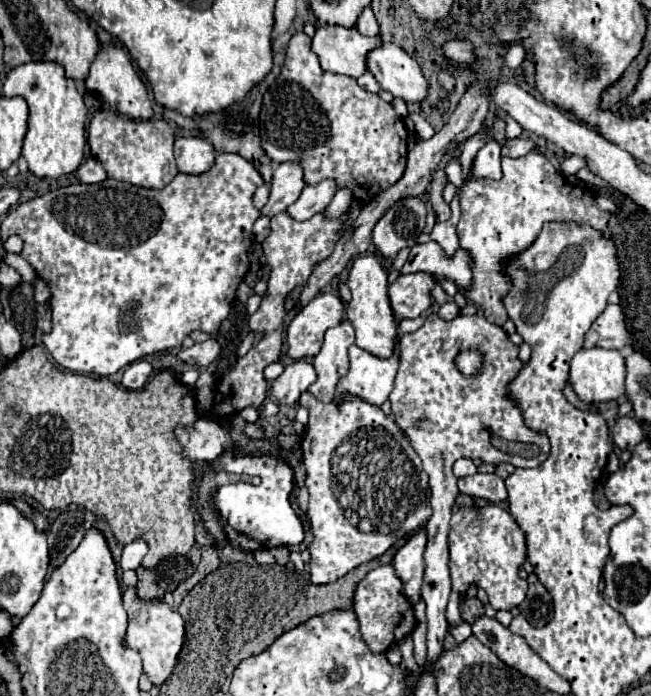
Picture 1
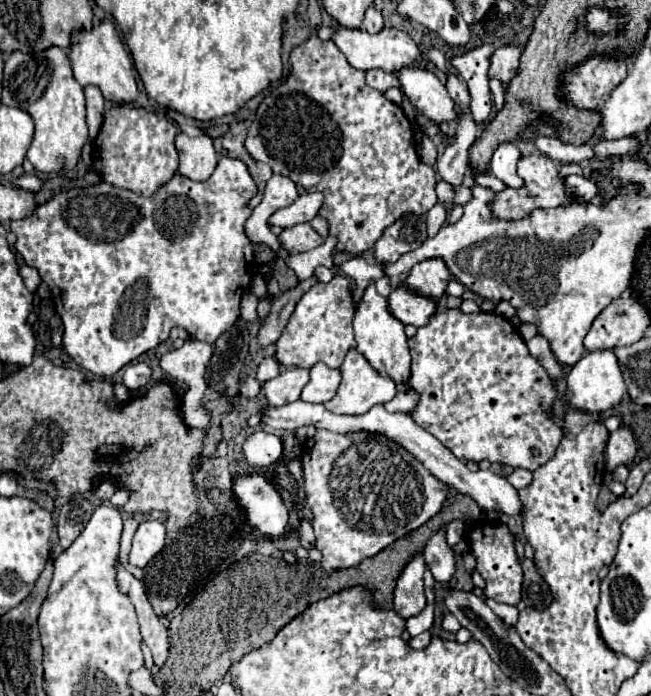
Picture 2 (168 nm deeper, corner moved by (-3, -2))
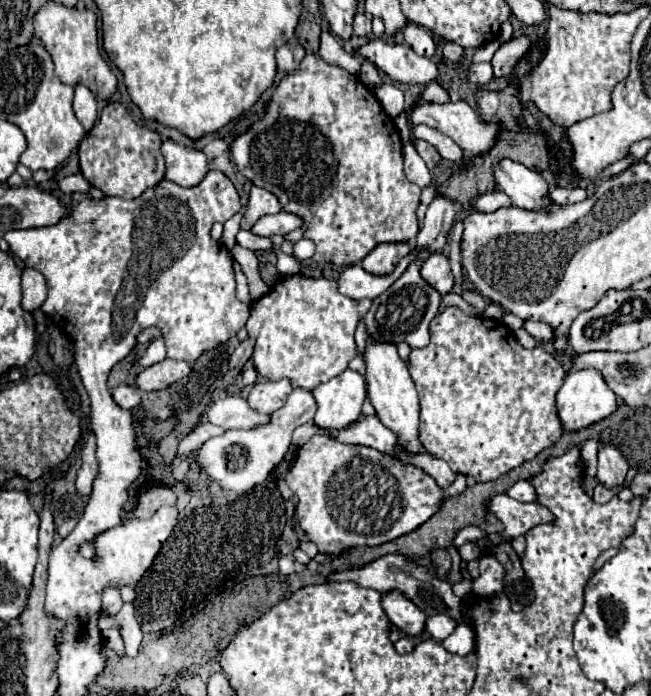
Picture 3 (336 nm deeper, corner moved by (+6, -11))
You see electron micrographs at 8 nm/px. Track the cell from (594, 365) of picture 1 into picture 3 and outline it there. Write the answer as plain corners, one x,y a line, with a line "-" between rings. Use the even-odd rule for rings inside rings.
589,368
589,370
579,370
579,372
567,374
563,386
559,388
559,392
555,396
555,406
557,406
559,422
565,430
581,430
581,428
587,428
589,424
603,420
605,416
611,416
617,410
617,396
605,384
603,376
597,370

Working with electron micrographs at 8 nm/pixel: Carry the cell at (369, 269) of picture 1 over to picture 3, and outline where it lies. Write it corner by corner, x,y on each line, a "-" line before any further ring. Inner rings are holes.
367,338
367,350
365,350
365,364
367,364
367,388
369,398
377,410
379,420
397,436
399,444
405,446
409,452
421,454
427,452
425,446
419,442
419,398
415,384
409,376
407,366
397,354
397,348
393,344
377,344
373,338

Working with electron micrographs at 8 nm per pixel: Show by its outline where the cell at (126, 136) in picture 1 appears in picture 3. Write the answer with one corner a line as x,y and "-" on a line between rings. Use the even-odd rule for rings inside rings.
107,102
99,120
79,144
79,164
85,180
107,196
133,200
147,188
157,186
165,176
165,160
161,154
161,138
157,132
137,124
125,106

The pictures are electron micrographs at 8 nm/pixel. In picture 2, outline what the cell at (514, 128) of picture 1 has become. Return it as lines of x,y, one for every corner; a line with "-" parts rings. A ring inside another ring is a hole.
492,79
492,81
490,81
490,91
492,91
492,95
494,95
494,105
496,105
496,109
502,111
502,109
504,109
504,95
506,95
504,85
498,83
496,79

